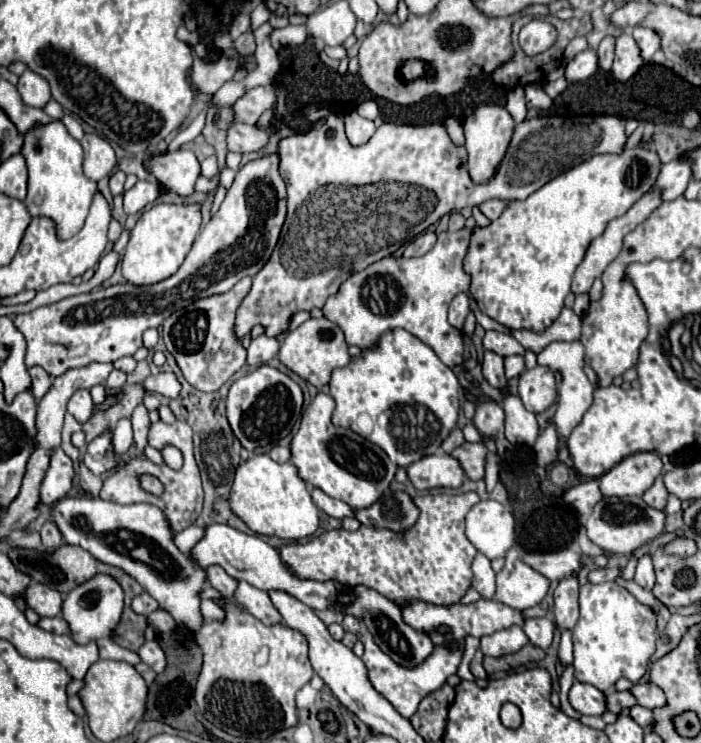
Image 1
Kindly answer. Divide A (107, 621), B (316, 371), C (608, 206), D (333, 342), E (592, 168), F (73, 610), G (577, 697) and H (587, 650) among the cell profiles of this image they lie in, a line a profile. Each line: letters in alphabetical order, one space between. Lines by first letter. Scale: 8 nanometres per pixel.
A F
B D
C E
G
H

